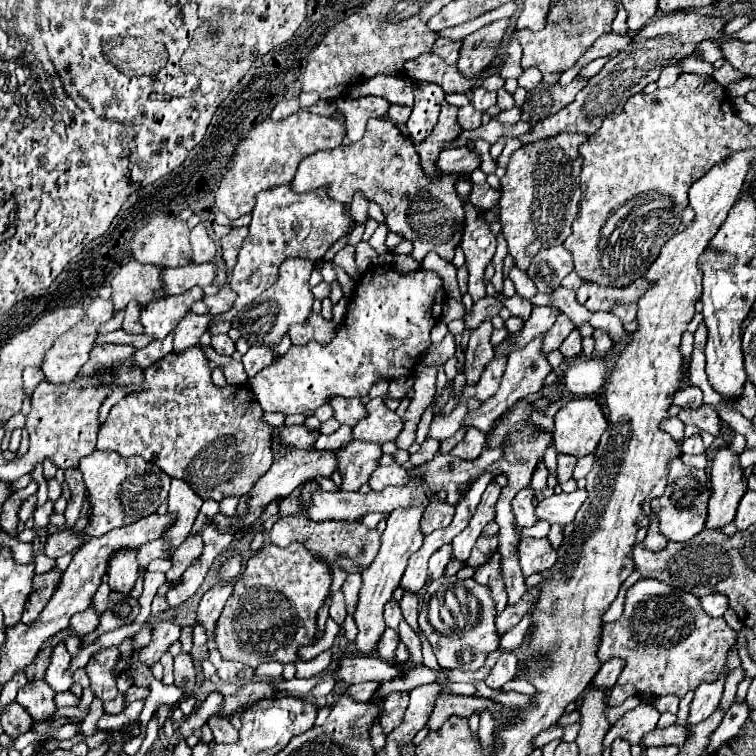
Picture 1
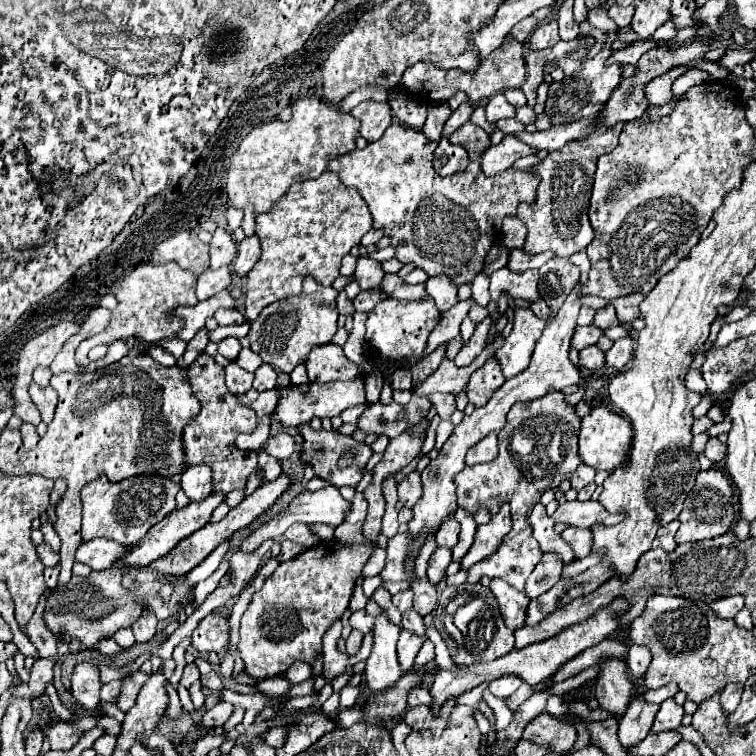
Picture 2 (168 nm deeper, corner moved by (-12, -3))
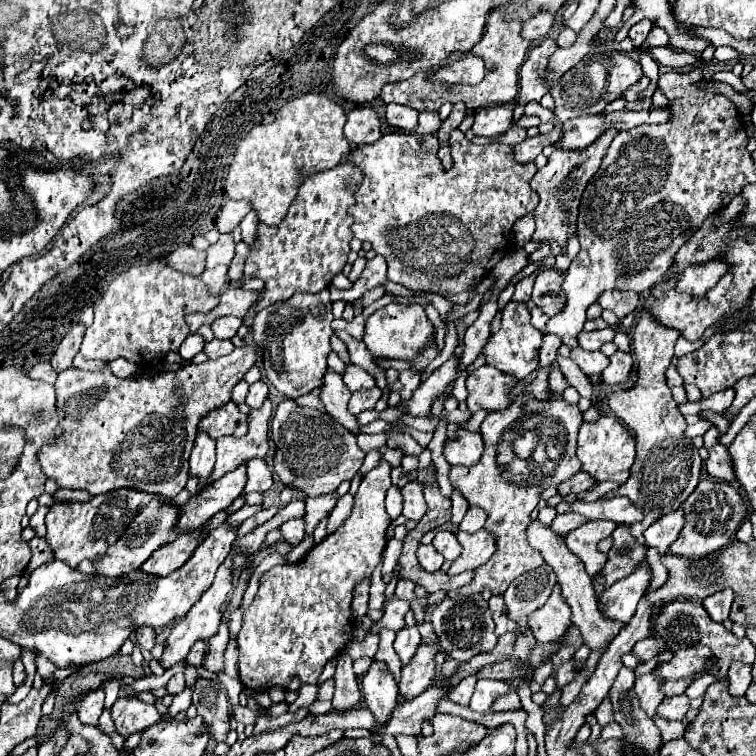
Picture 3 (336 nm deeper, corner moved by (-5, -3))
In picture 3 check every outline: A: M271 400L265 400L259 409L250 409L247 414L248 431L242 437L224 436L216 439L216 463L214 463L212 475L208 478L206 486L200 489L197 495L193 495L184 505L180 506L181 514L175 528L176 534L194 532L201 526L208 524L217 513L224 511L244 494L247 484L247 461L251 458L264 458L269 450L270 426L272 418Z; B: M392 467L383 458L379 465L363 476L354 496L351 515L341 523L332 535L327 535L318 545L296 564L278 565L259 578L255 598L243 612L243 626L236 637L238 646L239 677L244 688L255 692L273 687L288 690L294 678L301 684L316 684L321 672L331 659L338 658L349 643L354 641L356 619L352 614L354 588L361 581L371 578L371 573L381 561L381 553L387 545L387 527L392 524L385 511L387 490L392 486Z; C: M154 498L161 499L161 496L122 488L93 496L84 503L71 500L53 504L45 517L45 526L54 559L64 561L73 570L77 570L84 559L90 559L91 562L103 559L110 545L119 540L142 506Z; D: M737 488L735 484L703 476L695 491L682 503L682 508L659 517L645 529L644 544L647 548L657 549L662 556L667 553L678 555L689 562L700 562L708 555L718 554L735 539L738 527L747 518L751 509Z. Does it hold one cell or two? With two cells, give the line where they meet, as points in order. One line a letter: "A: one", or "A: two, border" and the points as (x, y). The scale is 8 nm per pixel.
A: two, border (245, 462), (225, 474), (206, 485)
B: one
C: one
D: two, border (682, 508), (684, 523), (675, 540), (668, 547), (668, 552)

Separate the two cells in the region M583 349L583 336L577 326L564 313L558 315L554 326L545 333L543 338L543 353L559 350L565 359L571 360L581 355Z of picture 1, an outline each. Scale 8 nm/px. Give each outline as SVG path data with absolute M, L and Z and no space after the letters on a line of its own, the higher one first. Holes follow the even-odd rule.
M560 313L554 326L545 333L543 353L548 355L549 352L559 350L560 345L563 344L564 340L568 339L574 329L577 329L577 326L572 323L566 314Z
M574 329L568 339L564 340L563 344L560 345L559 352L565 355L565 359L568 361L581 355L582 349L583 336L580 335L577 329Z

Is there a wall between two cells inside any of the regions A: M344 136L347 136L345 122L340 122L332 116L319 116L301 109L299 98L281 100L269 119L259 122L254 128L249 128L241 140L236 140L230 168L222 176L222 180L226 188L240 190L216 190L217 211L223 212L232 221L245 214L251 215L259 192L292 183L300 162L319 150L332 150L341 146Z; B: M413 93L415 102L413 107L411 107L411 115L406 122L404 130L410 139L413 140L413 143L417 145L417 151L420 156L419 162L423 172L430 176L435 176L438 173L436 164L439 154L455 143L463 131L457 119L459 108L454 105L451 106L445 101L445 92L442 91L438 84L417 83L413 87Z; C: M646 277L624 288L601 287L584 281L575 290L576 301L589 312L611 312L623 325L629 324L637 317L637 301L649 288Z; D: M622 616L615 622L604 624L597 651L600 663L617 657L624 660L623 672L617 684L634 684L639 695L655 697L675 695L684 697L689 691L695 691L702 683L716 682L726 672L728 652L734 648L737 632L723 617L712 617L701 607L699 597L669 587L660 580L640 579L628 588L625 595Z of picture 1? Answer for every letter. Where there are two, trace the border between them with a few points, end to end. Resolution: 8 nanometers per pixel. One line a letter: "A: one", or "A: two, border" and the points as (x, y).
A: two, border (301, 109), (276, 121), (269, 119)
B: two, border (444, 100), (440, 105), (435, 126), (427, 136), (416, 144)
C: two, border (636, 303), (634, 301), (618, 302), (611, 311)
D: one

